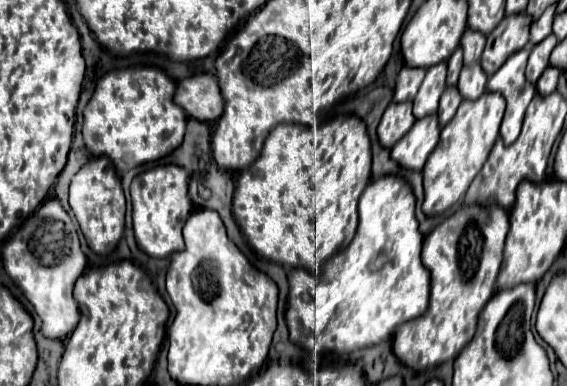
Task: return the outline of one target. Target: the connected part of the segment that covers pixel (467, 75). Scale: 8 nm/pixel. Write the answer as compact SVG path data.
M474 63L470 67L464 67L460 73L460 81L458 81L458 91L462 93L464 99L478 99L484 91L486 91L486 73L482 71L480 63Z

